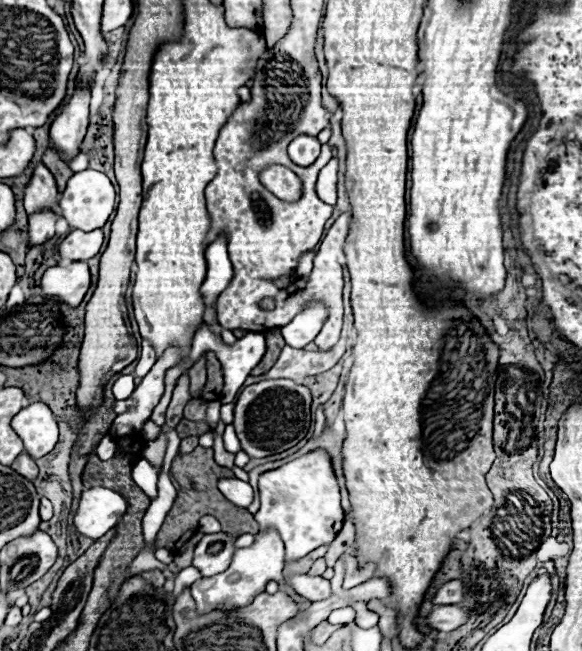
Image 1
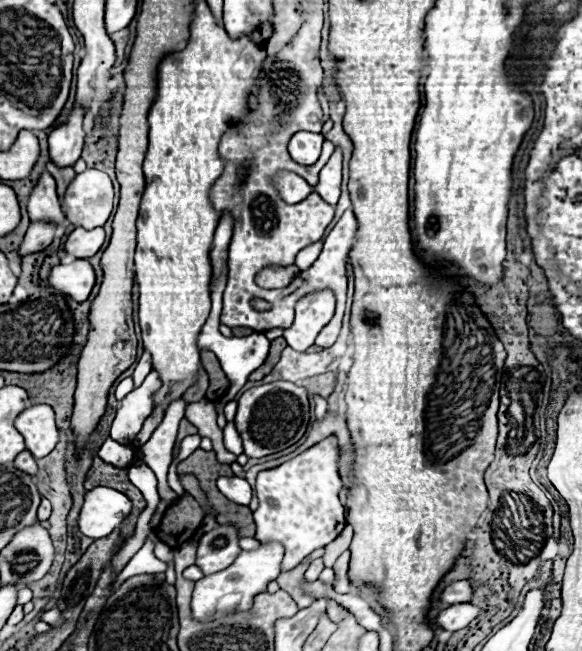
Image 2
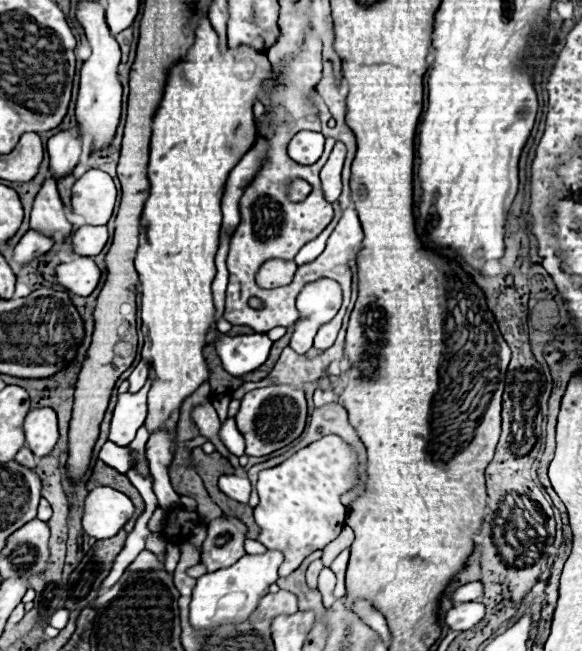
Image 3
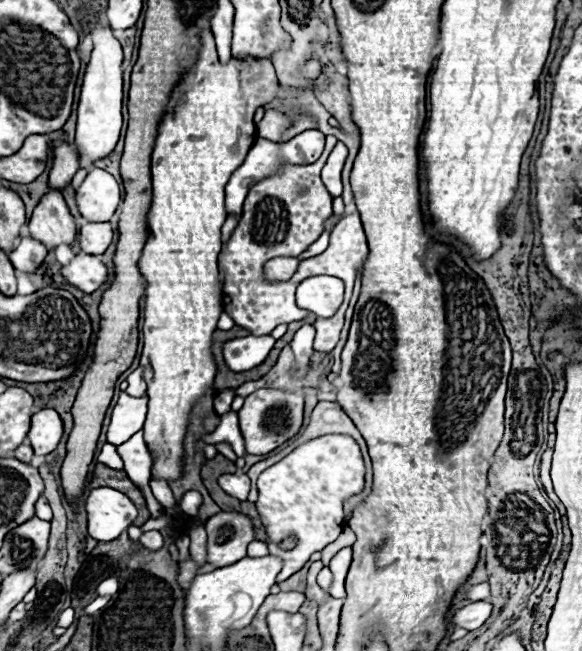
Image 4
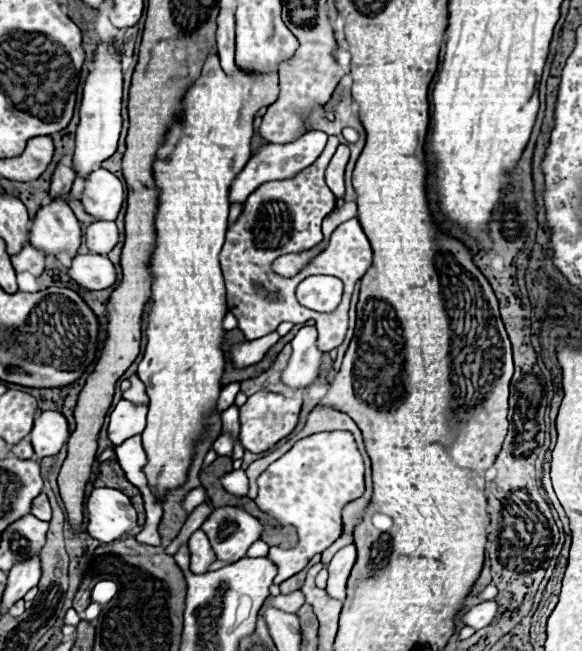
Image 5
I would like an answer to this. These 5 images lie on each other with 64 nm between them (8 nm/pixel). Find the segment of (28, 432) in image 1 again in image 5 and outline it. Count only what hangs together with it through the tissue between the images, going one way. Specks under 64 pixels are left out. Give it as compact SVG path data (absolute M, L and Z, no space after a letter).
M46 410L34 420L34 428L30 432L30 440L38 458L54 456L66 444L70 432L66 418L56 410Z

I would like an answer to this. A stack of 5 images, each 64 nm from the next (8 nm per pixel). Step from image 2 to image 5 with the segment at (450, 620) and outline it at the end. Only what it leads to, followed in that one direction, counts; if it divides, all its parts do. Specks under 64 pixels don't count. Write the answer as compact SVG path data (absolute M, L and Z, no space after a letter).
M486 600L486 602L480 602L480 604L464 610L462 616L460 616L460 622L464 626L470 626L474 630L480 630L480 628L488 626L494 620L496 610L498 610L498 604L494 600Z

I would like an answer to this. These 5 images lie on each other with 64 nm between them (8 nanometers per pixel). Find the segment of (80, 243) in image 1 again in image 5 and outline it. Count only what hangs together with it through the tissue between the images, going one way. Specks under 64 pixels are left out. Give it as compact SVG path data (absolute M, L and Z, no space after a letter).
M92 222L84 228L84 238L92 254L108 254L118 244L118 228L114 222Z

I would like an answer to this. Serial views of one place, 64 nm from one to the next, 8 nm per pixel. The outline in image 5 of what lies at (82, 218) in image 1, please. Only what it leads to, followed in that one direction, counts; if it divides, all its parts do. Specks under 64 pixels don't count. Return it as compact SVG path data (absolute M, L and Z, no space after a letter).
M98 168L88 174L80 202L92 218L116 220L124 202L124 186L112 172Z

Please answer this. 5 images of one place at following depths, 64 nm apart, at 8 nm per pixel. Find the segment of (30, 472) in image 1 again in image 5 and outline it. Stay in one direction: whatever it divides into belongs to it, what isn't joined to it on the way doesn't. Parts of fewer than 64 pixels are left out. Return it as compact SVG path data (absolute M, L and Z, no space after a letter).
M26 436L22 442L14 444L14 448L12 448L12 454L14 454L16 458L22 458L22 460L28 460L28 458L32 458L32 456L34 456L34 450L32 450L30 438Z

